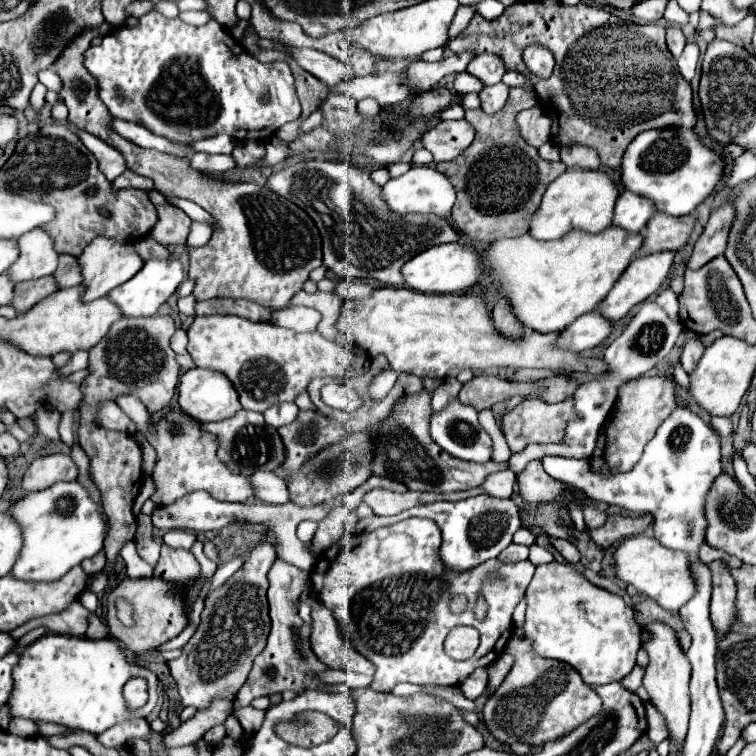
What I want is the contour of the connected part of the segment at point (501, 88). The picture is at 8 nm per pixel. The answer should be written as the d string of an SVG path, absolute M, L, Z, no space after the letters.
M503 82L495 84L495 86L485 86L481 92L479 92L479 100L481 100L481 110L485 114L497 114L505 102L507 102L507 96L509 96L509 86L505 86Z

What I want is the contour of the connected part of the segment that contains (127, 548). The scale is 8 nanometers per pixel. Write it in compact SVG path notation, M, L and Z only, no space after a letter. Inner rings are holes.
M133 540L123 544L121 558L125 560L125 568L127 568L129 578L145 578L145 576L153 574L153 566L149 566L145 560L141 560L139 554L135 552L135 542Z

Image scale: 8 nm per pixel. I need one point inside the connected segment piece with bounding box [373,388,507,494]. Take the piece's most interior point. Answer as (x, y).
(404, 451)

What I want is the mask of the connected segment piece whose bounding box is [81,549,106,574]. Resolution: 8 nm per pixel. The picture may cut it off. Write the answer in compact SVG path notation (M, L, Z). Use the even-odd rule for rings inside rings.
M104 549L99 551L93 558L86 559L83 561L83 570L87 572L87 574L95 574L95 572L101 571L106 564L106 555Z

